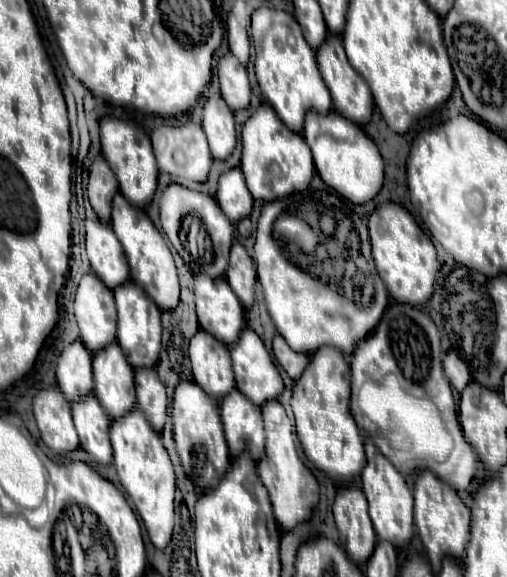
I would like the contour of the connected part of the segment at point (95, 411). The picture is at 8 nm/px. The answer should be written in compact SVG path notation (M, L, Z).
M94 396L84 398L72 406L74 426L80 436L80 448L88 452L88 456L102 466L112 462L112 446L108 438L110 418L98 404Z

